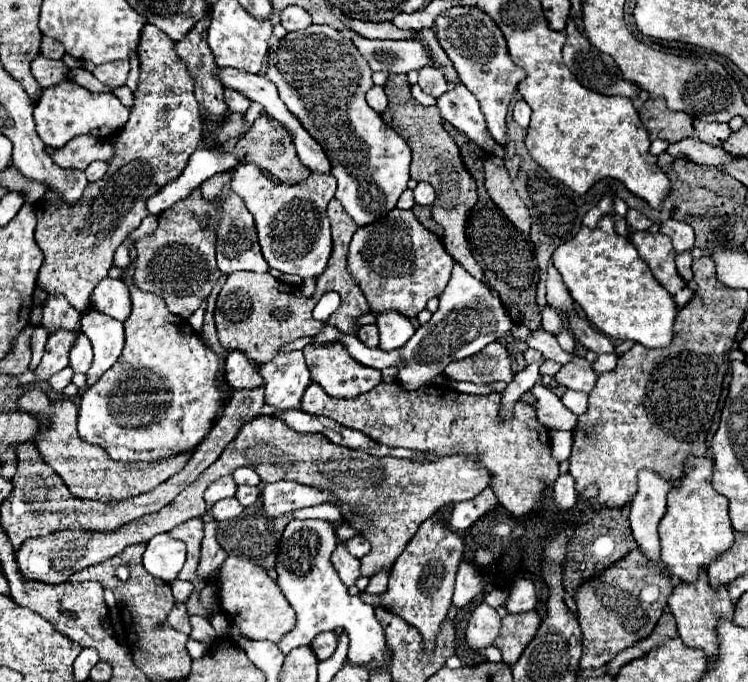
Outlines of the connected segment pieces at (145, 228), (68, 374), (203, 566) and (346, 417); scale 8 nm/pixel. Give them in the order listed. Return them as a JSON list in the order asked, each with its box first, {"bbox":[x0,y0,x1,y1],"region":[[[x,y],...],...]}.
[{"bbox":[129,216,157,259],"region":[[[147,216],[143,222],[141,222],[141,226],[137,228],[137,230],[133,230],[131,234],[129,234],[129,242],[131,242],[131,246],[129,246],[129,254],[131,259],[135,259],[137,256],[137,250],[135,250],[135,242],[139,240],[139,238],[145,238],[145,236],[149,236],[149,234],[153,234],[157,230],[157,216]]]},{"bbox":[51,366,73,390],"region":[[[67,366],[67,368],[63,368],[61,372],[57,372],[55,376],[51,376],[51,388],[53,390],[63,390],[67,384],[71,384],[71,380],[73,380],[73,370]]]},{"bbox":[199,518,227,578],"region":[[[205,518],[205,538],[201,544],[201,564],[199,564],[199,576],[209,578],[213,576],[223,560],[227,558],[227,552],[219,546],[217,542],[217,520],[215,518]]]},{"bbox":[301,382,559,522],"region":[[[399,382],[391,384],[377,384],[373,390],[359,394],[355,398],[333,398],[329,396],[319,384],[311,384],[305,390],[301,408],[309,414],[321,414],[327,416],[347,428],[359,430],[367,434],[371,440],[385,444],[389,448],[409,448],[409,450],[439,450],[439,456],[451,456],[451,454],[473,454],[479,456],[479,462],[487,466],[487,470],[493,474],[493,484],[491,488],[495,490],[499,502],[521,522],[535,514],[539,510],[539,502],[543,498],[543,490],[551,488],[559,476],[559,462],[553,460],[551,456],[551,440],[549,440],[549,428],[543,426],[537,416],[533,406],[525,402],[517,402],[515,406],[515,418],[511,422],[501,422],[499,418],[499,394],[489,394],[489,396],[471,396],[471,394],[461,394],[449,386],[433,386],[427,384],[419,390],[405,390],[399,386]]]}]

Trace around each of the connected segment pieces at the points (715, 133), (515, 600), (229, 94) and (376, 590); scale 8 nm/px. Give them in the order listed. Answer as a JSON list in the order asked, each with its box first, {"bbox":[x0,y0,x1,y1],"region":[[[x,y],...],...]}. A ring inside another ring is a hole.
[{"bbox":[693,120,731,146],"region":[[[695,120],[693,122],[693,128],[695,128],[695,136],[707,144],[713,144],[713,146],[721,146],[729,136],[731,136],[731,128],[729,124],[715,124],[715,122],[701,122],[701,120]]]},{"bbox":[505,578,537,614],"region":[[[521,578],[511,586],[509,600],[507,600],[505,608],[509,614],[521,614],[521,612],[535,610],[535,604],[537,604],[537,596],[535,596],[533,582]]]},{"bbox":[225,90,251,112],"region":[[[225,90],[225,102],[229,106],[231,112],[247,112],[251,100],[247,100],[243,94],[239,94],[237,90]]]},{"bbox":[367,572,387,594],"region":[[[383,572],[383,574],[377,574],[375,578],[371,578],[371,582],[369,582],[369,586],[367,586],[367,592],[369,594],[383,594],[387,590],[387,574]]]}]

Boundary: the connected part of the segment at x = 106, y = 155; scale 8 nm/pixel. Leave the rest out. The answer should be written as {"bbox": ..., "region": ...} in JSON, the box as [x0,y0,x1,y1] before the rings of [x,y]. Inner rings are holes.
{"bbox":[51,136,111,170],"region":[[[77,136],[51,154],[51,160],[59,168],[75,168],[75,170],[85,170],[93,160],[107,162],[109,158],[111,158],[111,144],[95,136]]]}

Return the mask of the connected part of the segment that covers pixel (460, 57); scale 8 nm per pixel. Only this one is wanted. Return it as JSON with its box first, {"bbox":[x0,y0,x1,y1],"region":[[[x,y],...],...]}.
{"bbox":[435,6,525,144],"region":[[[455,6],[455,8],[441,12],[435,18],[435,34],[437,34],[439,44],[451,58],[461,84],[467,86],[467,90],[471,90],[475,98],[479,98],[491,136],[499,144],[503,144],[505,142],[505,116],[509,110],[509,102],[519,82],[525,78],[525,70],[511,64],[503,32],[487,16],[485,10],[469,8],[469,6]]]}

